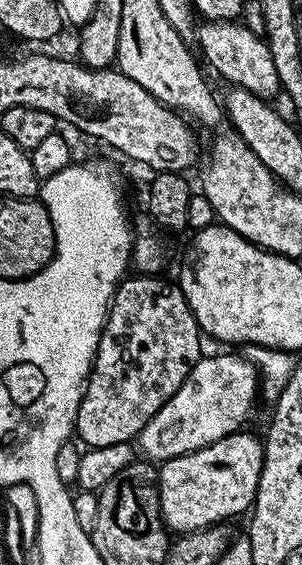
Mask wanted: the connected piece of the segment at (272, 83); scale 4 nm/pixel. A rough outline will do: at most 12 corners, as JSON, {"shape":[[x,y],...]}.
{"shape":[[205,20],[199,52],[229,86],[281,92],[264,37],[239,20]]}

